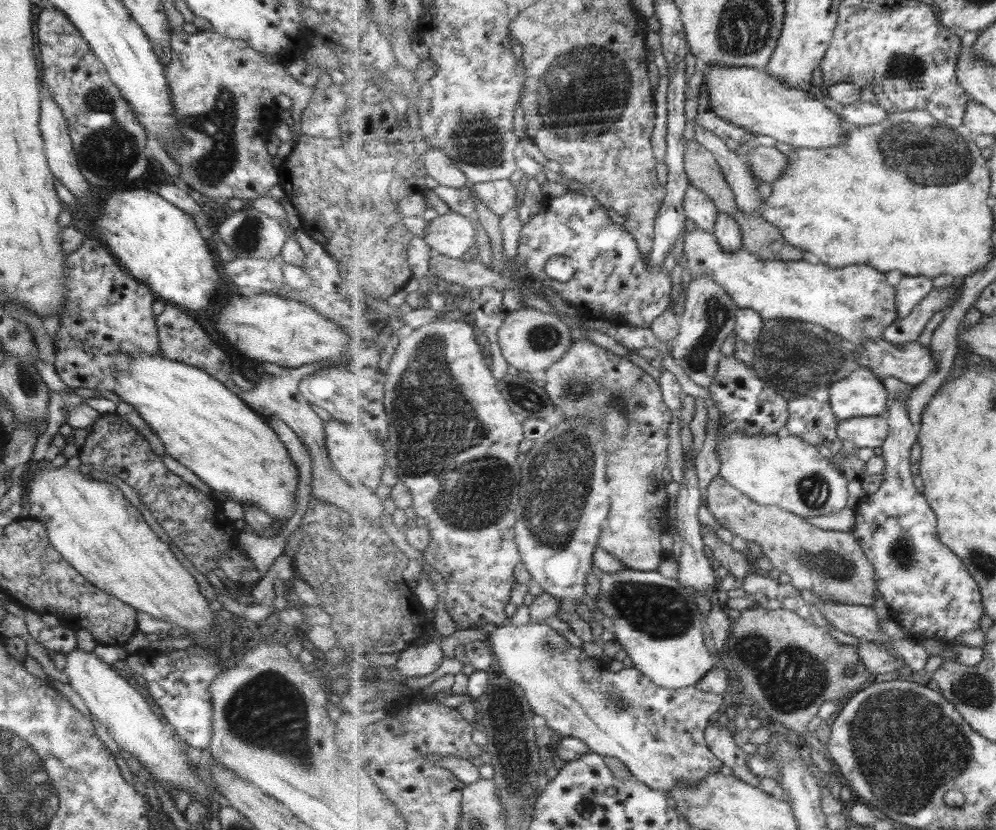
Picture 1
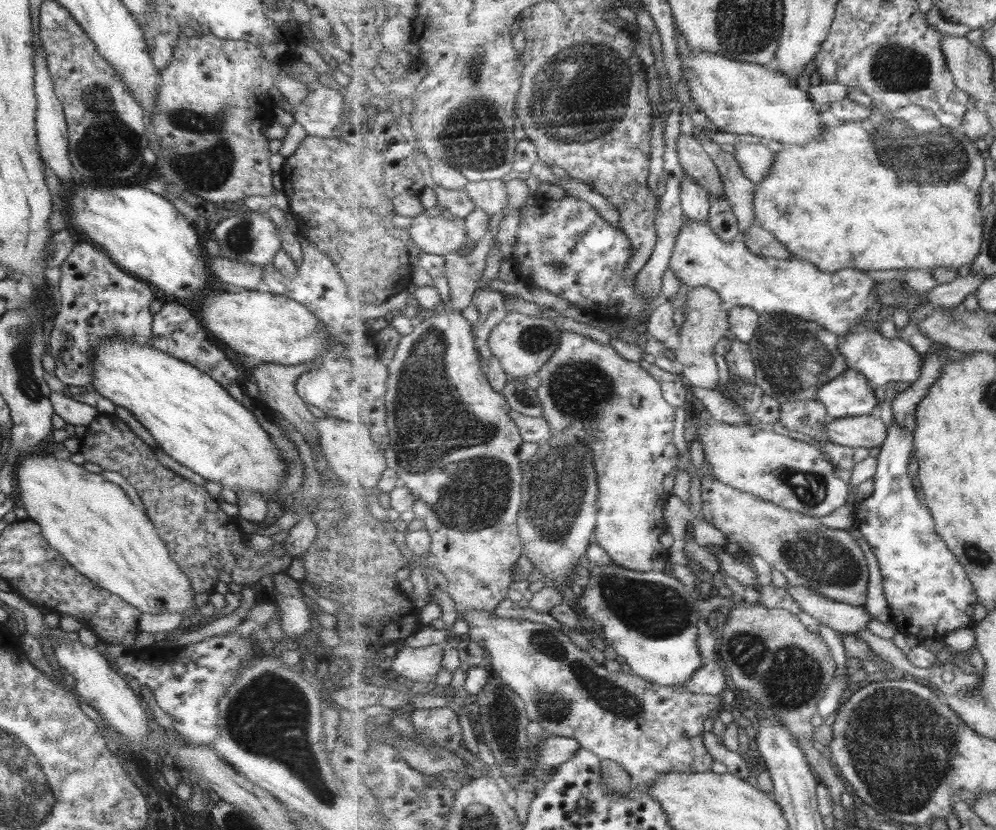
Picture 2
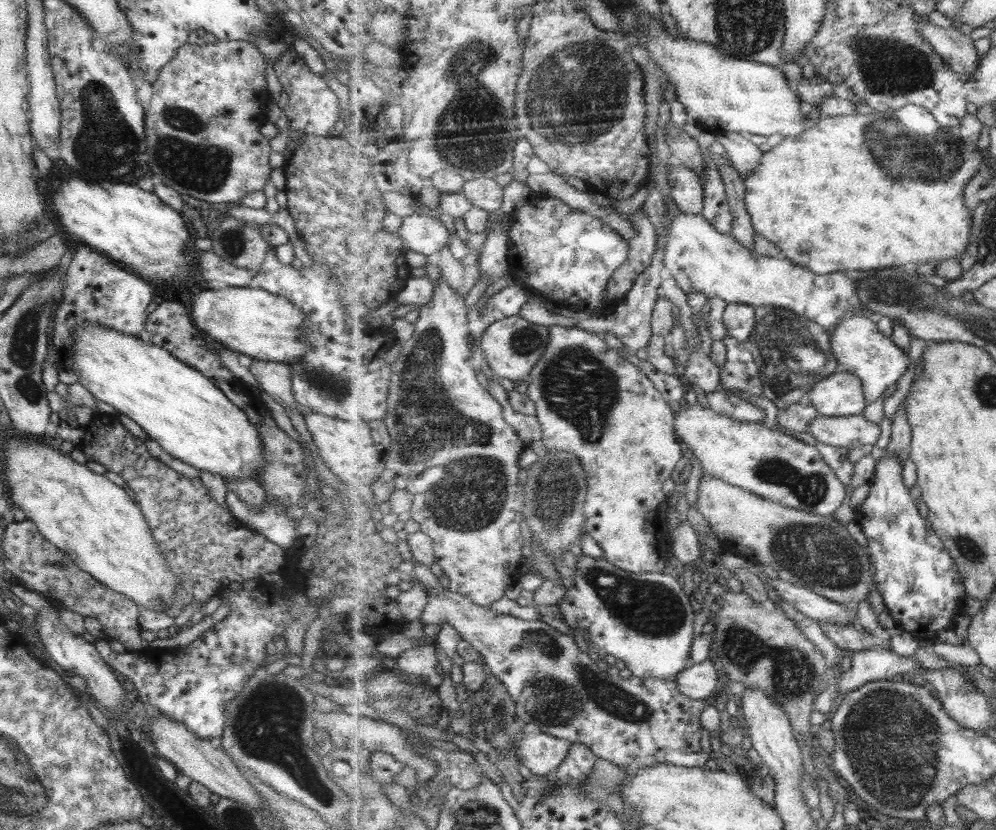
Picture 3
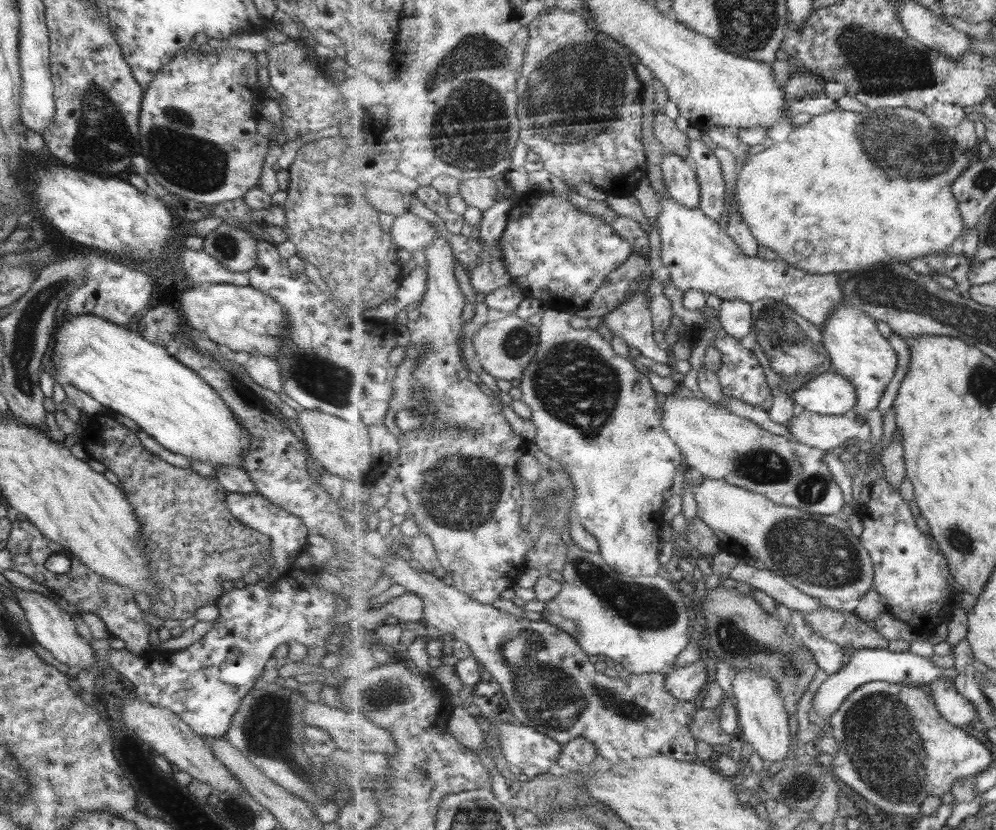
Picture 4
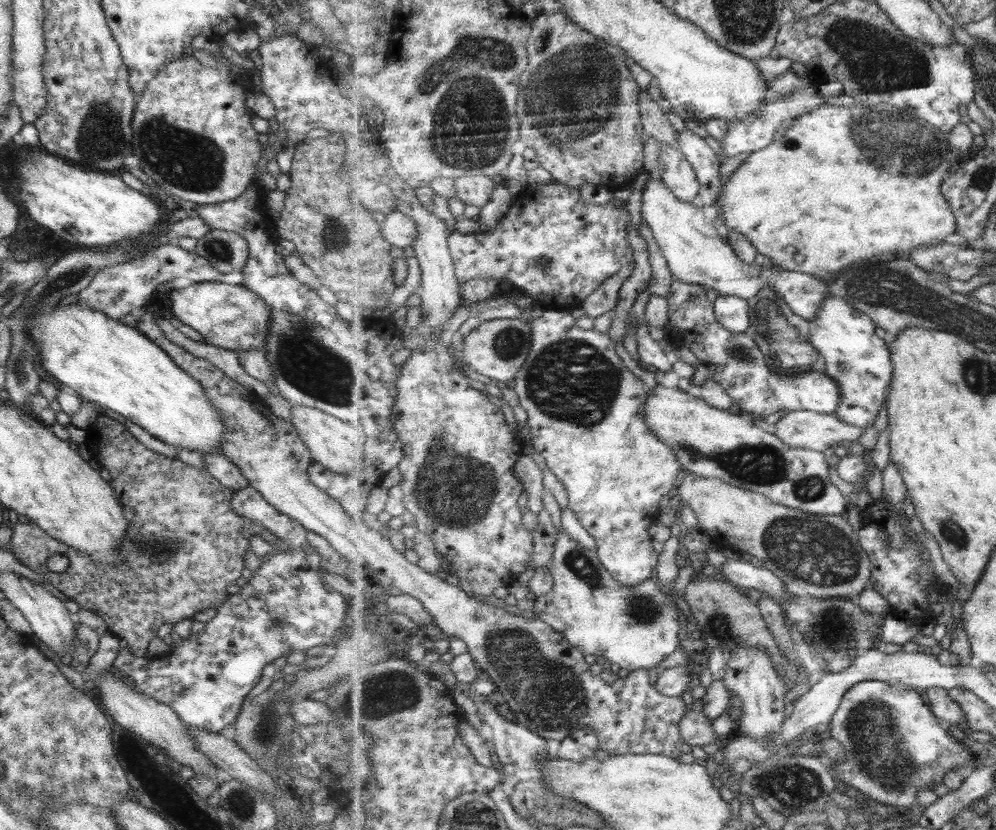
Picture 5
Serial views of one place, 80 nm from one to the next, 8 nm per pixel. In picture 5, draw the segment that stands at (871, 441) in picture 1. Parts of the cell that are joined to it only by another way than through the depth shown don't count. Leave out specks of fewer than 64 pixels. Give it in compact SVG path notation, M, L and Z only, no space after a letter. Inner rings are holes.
M811 410L789 411L774 424L773 435L793 448L829 453L839 445L857 441L865 429L841 421L835 414Z

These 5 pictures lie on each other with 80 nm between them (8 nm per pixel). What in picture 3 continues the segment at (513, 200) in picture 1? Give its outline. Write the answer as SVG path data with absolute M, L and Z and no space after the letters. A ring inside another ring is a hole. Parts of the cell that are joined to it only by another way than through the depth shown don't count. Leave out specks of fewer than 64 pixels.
M481 177L467 181L462 192L474 204L487 212L495 212L503 206L504 187L493 178Z

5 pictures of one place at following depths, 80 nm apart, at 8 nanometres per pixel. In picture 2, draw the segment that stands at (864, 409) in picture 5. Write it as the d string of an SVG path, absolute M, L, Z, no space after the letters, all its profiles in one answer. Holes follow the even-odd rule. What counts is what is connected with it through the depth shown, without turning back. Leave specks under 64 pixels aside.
M857 323L848 332L848 335L844 336L844 341L839 345L839 348L846 358L848 368L862 372L868 378L870 385L875 389L883 388L889 382L895 382L904 386L914 383L922 373L923 362L925 360L925 356L916 352L915 348L907 340L885 336L879 329L867 323Z

